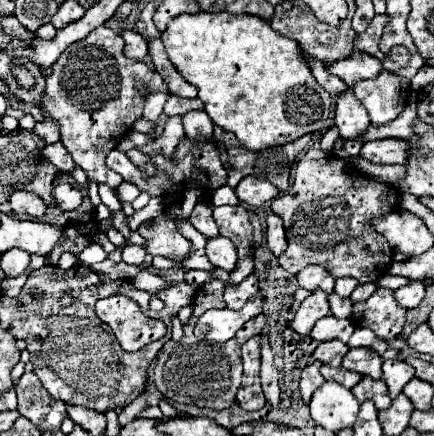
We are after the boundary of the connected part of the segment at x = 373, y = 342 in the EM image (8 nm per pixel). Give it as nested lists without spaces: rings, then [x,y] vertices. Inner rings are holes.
[[[358,327],[358,329],[352,333],[352,337],[350,337],[350,341],[348,341],[348,347],[350,347],[350,349],[354,349],[354,347],[368,347],[368,349],[378,351],[378,355],[382,355],[382,353],[386,351],[386,341],[378,339],[370,329]]]

